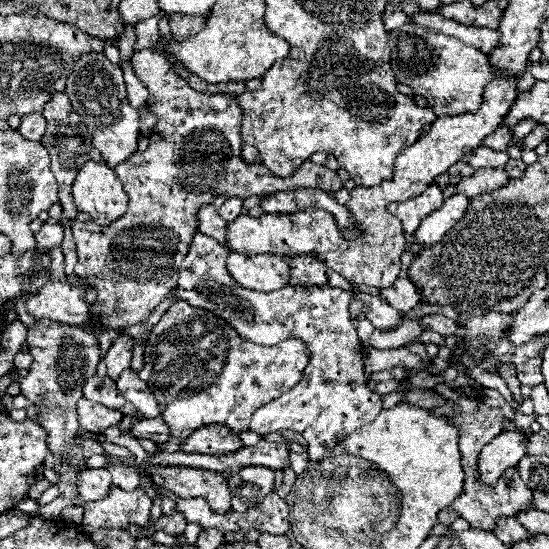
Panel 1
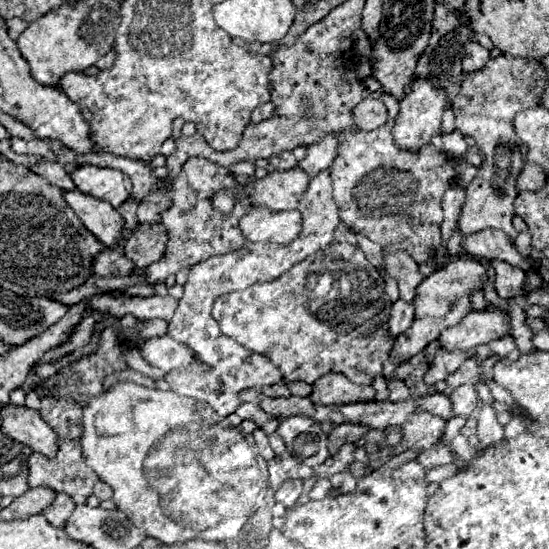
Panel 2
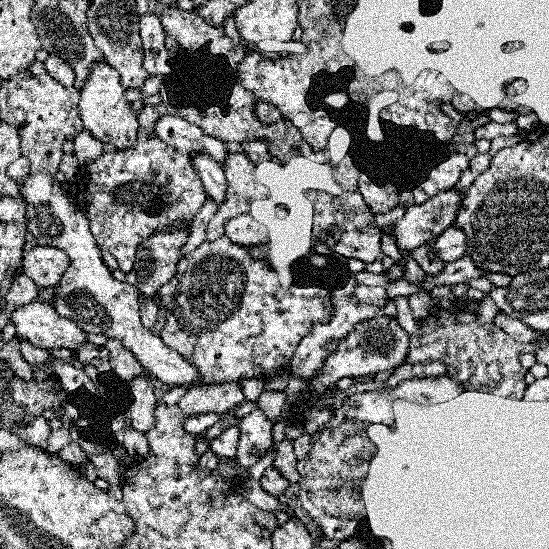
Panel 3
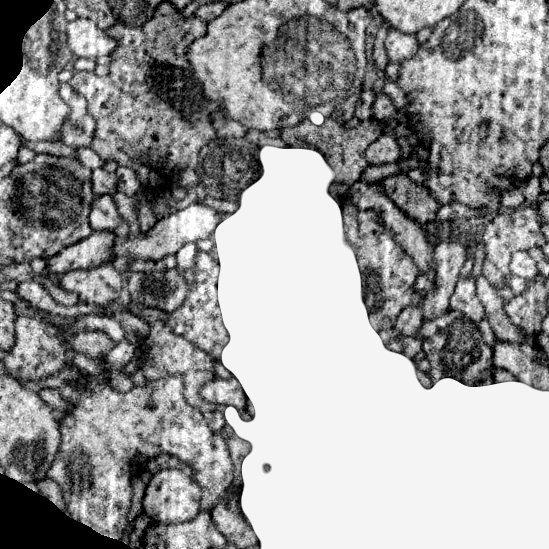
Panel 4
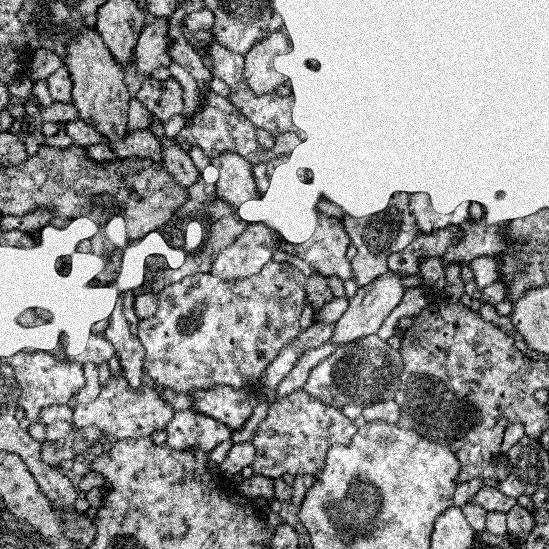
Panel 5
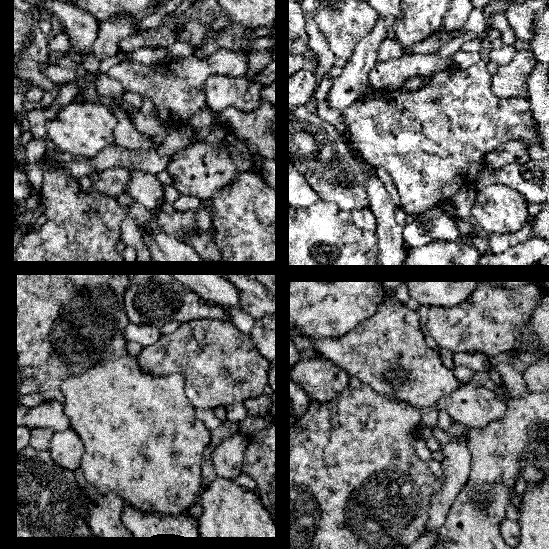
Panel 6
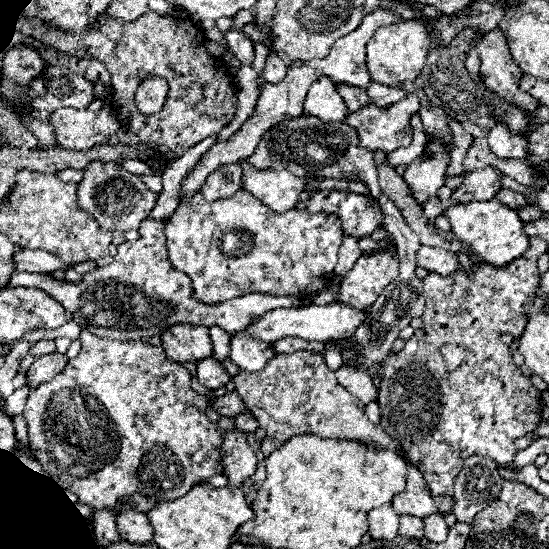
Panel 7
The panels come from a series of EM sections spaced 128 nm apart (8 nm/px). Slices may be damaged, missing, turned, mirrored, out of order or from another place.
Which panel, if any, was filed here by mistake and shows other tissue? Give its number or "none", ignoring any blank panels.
none

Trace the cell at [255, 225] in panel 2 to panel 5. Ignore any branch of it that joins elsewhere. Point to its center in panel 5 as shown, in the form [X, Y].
[243, 259]

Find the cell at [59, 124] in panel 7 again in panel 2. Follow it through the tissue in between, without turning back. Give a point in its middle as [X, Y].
[493, 244]

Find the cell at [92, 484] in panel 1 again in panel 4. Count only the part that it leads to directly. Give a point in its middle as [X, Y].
[521, 264]

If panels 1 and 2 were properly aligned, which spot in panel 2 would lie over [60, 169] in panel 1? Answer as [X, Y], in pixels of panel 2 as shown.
[451, 104]

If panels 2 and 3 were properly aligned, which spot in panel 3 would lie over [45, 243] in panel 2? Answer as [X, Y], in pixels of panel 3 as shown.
[498, 225]

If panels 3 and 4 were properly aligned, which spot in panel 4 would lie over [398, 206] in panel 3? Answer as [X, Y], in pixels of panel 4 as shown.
[146, 274]

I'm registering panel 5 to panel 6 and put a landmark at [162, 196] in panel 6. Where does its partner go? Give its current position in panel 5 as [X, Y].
[354, 273]

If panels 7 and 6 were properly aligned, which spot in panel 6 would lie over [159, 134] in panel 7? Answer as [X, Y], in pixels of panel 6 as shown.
[431, 181]

